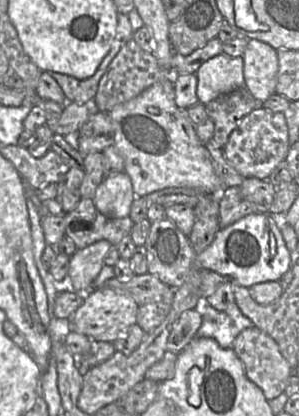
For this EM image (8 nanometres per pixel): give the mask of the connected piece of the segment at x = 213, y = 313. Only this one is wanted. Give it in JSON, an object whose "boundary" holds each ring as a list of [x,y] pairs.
{"boundary":[[[206,302],[196,308],[203,318],[196,337],[212,338],[224,349],[233,348],[238,334],[254,326],[253,322],[241,312],[236,302],[230,304],[224,311],[218,311]]]}

